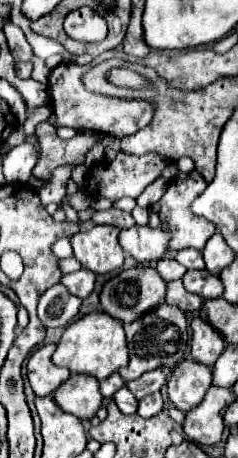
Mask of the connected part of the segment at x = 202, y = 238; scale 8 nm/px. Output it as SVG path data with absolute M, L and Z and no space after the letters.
M194 170L188 174L188 178L176 178L166 194L162 196L162 200L158 200L156 204L150 206L150 222L148 226L150 228L160 228L160 230L166 230L172 234L170 242L168 242L168 250L184 250L184 248L196 248L196 250L202 250L206 246L206 242L210 240L210 236L214 234L216 226L210 224L208 220L204 218L198 218L190 212L190 204L194 202L194 198L204 192L206 188L206 180Z

